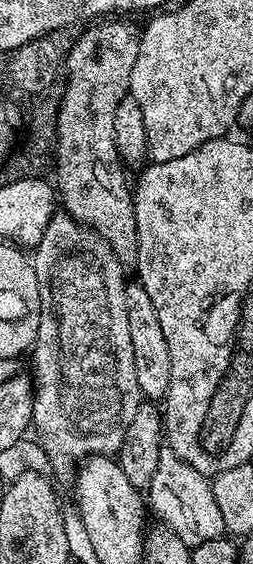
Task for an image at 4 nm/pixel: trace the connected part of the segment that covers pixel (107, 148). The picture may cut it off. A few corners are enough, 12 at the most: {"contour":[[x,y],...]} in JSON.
{"contour":[[101,27],[70,58],[56,193],[137,263],[116,104],[134,30]]}

